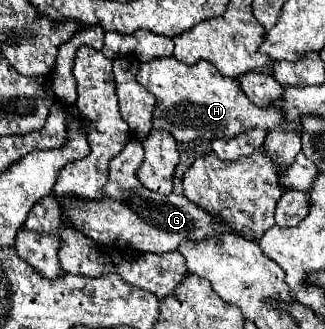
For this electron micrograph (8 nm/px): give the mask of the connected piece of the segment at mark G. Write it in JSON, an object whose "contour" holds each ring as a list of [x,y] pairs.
{"contour":[[[129,139],[125,149],[109,163],[109,179],[101,201],[63,201],[77,231],[91,237],[99,245],[137,253],[167,253],[175,251],[181,241],[203,241],[223,233],[235,233],[229,223],[217,215],[209,215],[185,195],[159,195],[145,189],[135,175],[143,157],[145,153],[141,141]]]}

